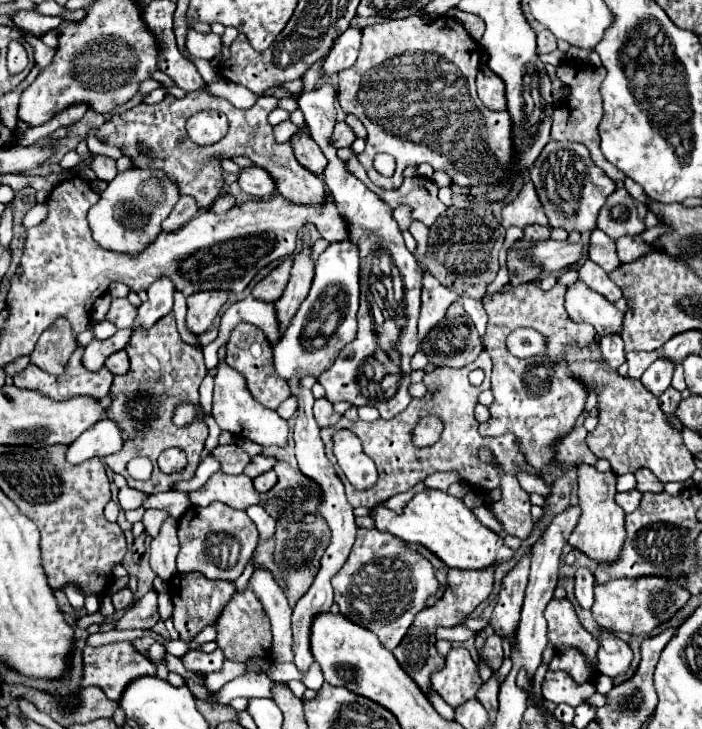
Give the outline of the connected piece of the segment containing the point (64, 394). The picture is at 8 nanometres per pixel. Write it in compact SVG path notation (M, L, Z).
M76 348L76 352L70 356L70 360L66 364L66 372L62 376L52 376L52 374L42 372L40 368L30 364L24 372L14 376L14 386L22 388L22 390L36 390L42 396L52 398L52 400L68 400L68 398L74 398L74 396L90 396L90 398L96 398L96 400L106 398L110 384L112 384L112 372L108 368L102 368L100 372L88 372L82 366L82 352L84 352L84 348Z

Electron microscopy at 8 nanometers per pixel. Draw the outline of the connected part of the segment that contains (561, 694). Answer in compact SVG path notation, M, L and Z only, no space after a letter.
M548 670L544 678L544 698L554 702L554 704L570 704L578 706L584 698L588 698L592 692L596 692L592 682L586 684L576 684L574 678L562 670Z

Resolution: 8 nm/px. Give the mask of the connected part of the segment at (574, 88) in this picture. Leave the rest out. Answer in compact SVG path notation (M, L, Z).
M560 64L558 66L558 78L562 80L562 84L568 86L570 94L566 96L566 100L560 102L560 106L554 110L554 122L552 122L552 138L554 140L576 140L586 144L586 148L590 150L590 156L594 160L596 166L600 166L612 180L624 180L626 176L616 170L600 152L600 136L598 136L598 124L602 120L602 96L600 96L600 84L606 78L606 68L600 66L574 66L574 64Z

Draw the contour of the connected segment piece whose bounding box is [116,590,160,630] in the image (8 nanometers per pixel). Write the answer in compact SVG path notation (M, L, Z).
M152 590L152 592L144 594L134 606L130 606L126 610L126 614L120 618L116 628L118 630L126 630L126 628L148 630L158 620L160 620L160 614L158 614L158 594Z

